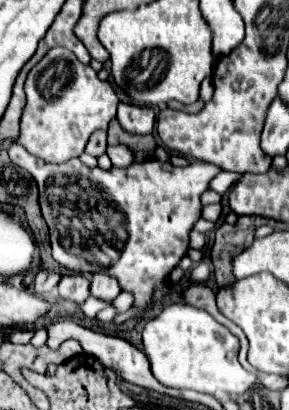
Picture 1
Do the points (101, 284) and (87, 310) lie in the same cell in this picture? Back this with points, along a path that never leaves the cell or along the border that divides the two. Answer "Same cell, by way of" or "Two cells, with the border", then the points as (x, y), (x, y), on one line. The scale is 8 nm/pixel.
Two cells, with the border (89, 295), (92, 295), (95, 299), (103, 300), (104, 302), (111, 302)

